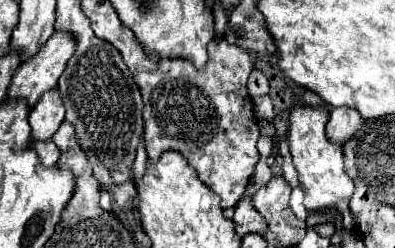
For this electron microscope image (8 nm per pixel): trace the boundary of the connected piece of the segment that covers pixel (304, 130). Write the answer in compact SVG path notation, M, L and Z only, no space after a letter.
M324 105L318 107L294 107L290 111L290 129L288 129L288 147L292 153L292 163L298 171L300 187L304 191L304 207L308 211L318 211L324 207L334 207L340 199L350 199L354 193L354 183L344 171L342 161L342 145L332 143L326 137L328 109Z

